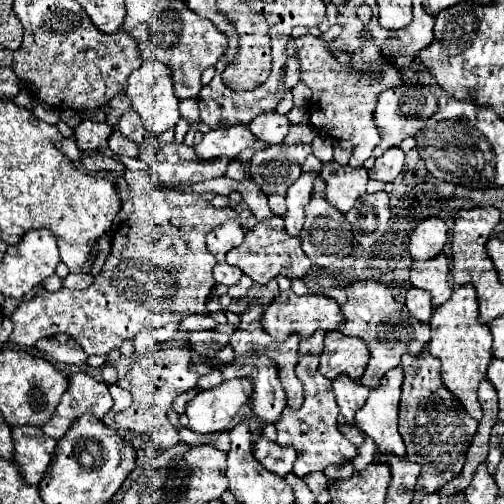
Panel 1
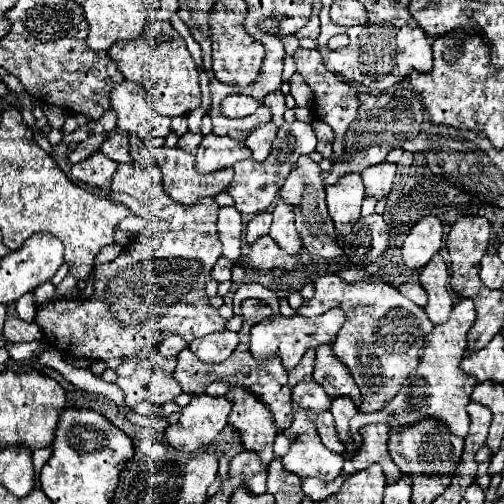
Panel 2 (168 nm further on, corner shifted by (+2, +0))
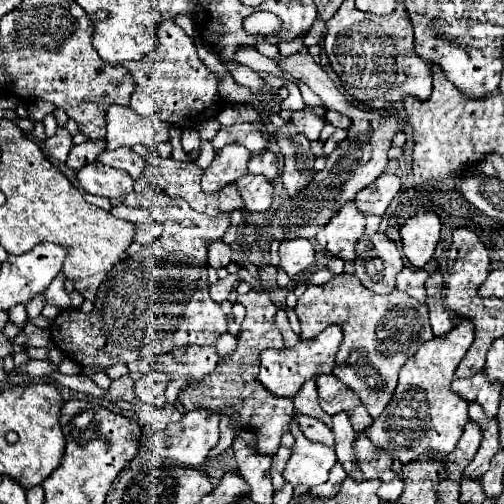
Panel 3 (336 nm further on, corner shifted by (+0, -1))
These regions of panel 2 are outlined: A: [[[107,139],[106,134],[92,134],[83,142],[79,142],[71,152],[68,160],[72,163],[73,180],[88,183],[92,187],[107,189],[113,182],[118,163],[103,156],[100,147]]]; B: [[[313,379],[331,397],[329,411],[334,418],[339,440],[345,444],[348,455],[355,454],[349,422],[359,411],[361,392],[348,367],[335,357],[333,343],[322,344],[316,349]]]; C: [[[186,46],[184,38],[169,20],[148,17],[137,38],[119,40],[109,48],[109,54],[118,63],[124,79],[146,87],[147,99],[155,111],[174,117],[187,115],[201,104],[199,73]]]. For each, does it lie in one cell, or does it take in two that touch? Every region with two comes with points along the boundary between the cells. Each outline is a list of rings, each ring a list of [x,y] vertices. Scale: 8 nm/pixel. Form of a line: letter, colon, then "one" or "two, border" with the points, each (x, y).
A: two, border (99, 151), (85, 158), (72, 165)
B: two, border (331, 399), (337, 395), (347, 395), (358, 407)
C: one

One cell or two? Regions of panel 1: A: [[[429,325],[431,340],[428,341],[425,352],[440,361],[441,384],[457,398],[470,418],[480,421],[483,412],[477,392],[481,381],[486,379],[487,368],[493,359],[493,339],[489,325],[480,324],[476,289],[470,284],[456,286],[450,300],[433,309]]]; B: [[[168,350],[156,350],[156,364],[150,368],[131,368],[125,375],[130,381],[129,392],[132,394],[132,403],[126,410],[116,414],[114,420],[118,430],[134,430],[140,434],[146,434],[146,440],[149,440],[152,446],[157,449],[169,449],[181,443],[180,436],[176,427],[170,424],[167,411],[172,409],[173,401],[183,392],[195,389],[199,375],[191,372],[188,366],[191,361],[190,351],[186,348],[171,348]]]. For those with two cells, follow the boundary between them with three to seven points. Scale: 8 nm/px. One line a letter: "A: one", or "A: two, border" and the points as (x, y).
A: one
B: one

